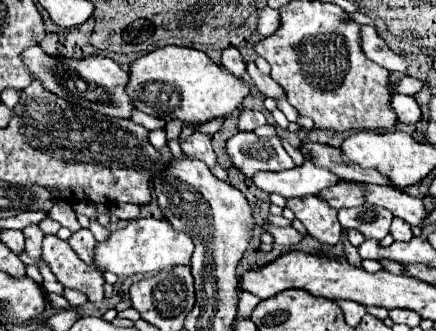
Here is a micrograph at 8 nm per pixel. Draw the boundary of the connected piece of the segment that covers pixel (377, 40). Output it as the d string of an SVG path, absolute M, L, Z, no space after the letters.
M363 25L363 27L361 27L361 49L363 49L363 53L365 53L371 61L379 63L381 67L385 67L385 69L389 69L389 71L399 71L399 73L403 73L403 71L407 69L407 63L403 61L403 57L399 57L397 53L393 53L393 51L385 45L385 41L375 33L375 29L369 27L369 25Z

